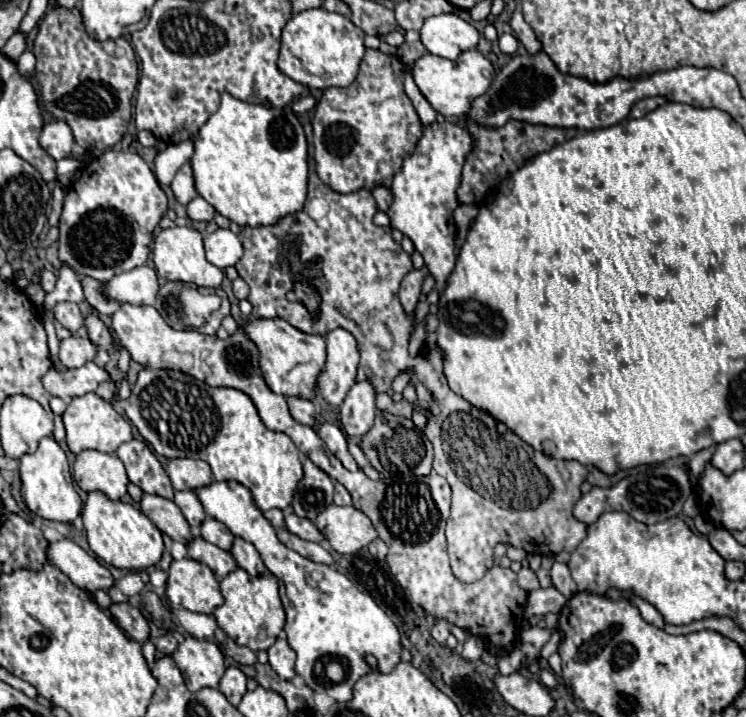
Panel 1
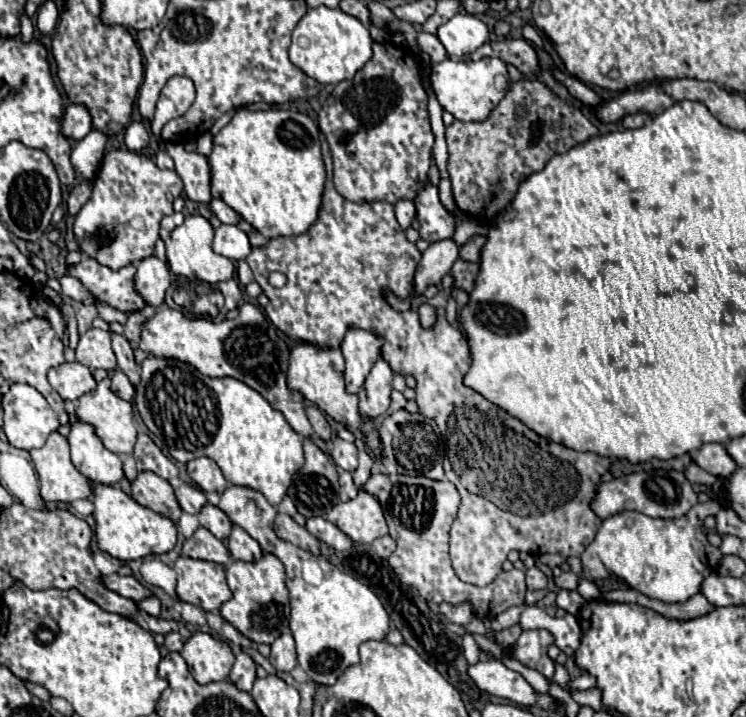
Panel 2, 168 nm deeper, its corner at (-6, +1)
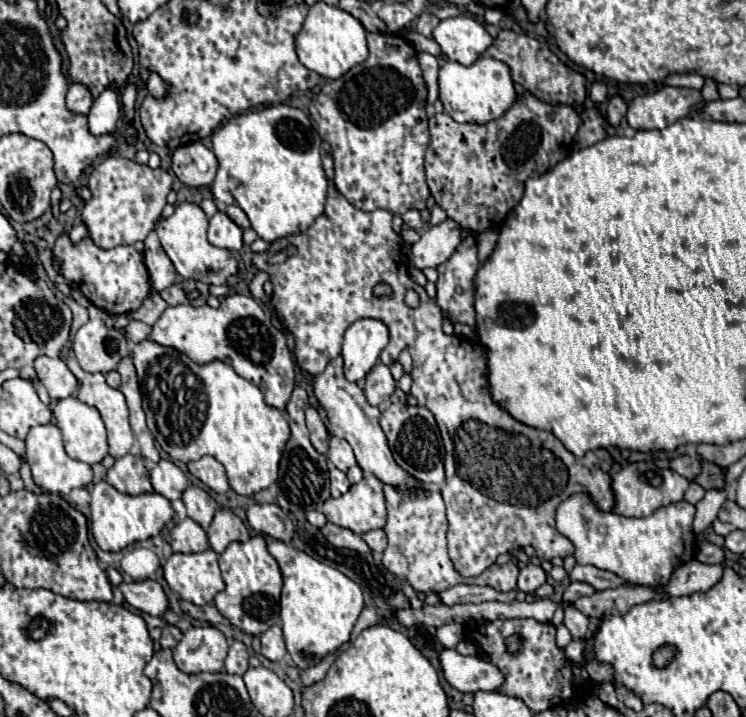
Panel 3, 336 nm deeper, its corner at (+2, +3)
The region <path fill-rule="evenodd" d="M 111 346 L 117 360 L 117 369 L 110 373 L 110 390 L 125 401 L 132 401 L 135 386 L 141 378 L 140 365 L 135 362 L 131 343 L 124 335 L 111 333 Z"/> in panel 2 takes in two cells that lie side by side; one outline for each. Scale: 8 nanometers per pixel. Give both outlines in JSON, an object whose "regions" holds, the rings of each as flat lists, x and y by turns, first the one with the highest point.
{"regions":[[[113,332,111,346,117,360,117,369,128,376,132,385,137,386,141,378,141,368,134,360,131,343,124,335]],[[115,369,111,371,109,378,111,379,110,390,112,390,112,393,121,397,121,399,125,399,125,401,133,400,135,385,132,385,132,382,128,379,126,374,118,369]]]}

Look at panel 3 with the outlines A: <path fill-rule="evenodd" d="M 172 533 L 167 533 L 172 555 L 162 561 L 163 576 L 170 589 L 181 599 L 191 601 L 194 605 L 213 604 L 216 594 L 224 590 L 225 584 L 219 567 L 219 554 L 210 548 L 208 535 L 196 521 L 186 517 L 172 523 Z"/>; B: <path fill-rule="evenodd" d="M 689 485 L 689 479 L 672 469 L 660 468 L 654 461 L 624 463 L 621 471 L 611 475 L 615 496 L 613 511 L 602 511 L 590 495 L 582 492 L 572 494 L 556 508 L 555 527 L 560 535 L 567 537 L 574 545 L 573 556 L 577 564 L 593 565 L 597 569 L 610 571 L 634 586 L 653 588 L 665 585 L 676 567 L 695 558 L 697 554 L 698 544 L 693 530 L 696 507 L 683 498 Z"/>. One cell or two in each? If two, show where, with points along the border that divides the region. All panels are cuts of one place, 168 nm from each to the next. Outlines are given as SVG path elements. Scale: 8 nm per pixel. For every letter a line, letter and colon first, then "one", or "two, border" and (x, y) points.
A: two, border (209, 548), (198, 552), (173, 553)
B: two, border (682, 499), (660, 506), (647, 516), (626, 516), (612, 511)

